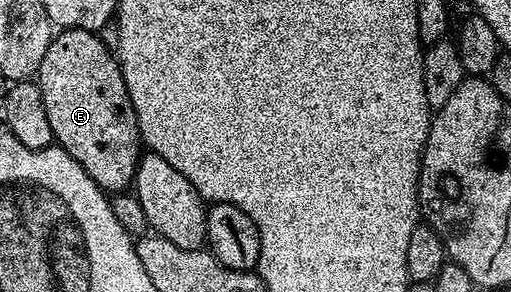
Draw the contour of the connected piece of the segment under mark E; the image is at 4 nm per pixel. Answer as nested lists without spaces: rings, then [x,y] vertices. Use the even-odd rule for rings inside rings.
[[[61,29],[54,34],[43,65],[39,65],[35,82],[43,93],[43,105],[47,109],[47,121],[51,121],[51,133],[56,146],[63,148],[106,193],[125,193],[134,186],[137,178],[137,162],[143,154],[141,134],[137,128],[135,109],[127,93],[120,62],[100,34],[83,29]]]

